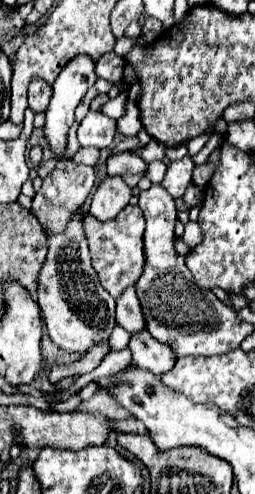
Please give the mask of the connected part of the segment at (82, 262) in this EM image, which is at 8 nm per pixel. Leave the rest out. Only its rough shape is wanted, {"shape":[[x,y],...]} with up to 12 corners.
{"shape":[[81,224],[49,236],[41,306],[51,340],[85,354],[115,326]]}

